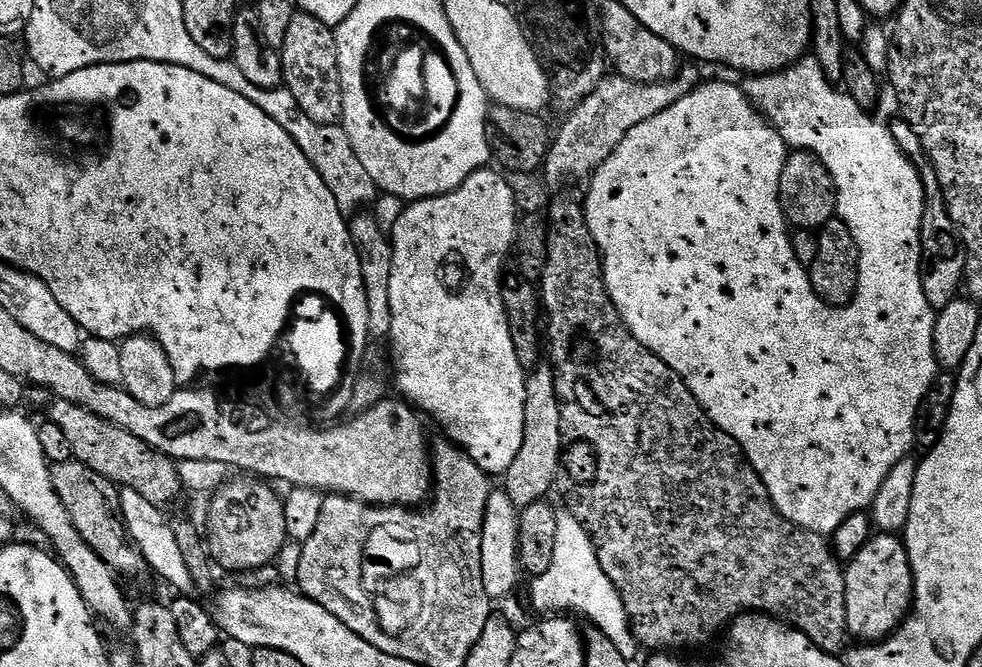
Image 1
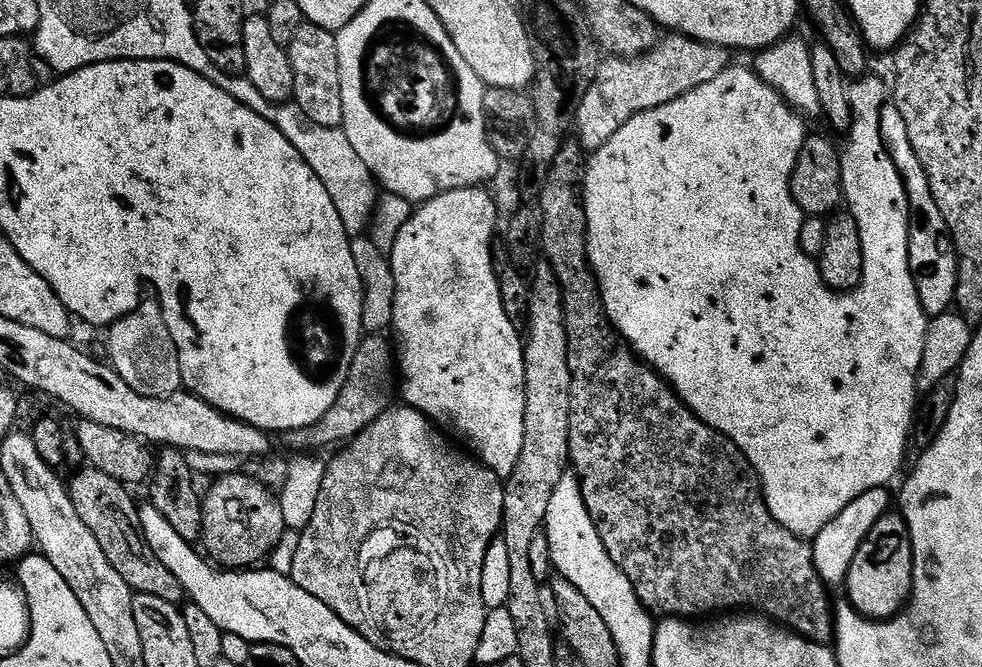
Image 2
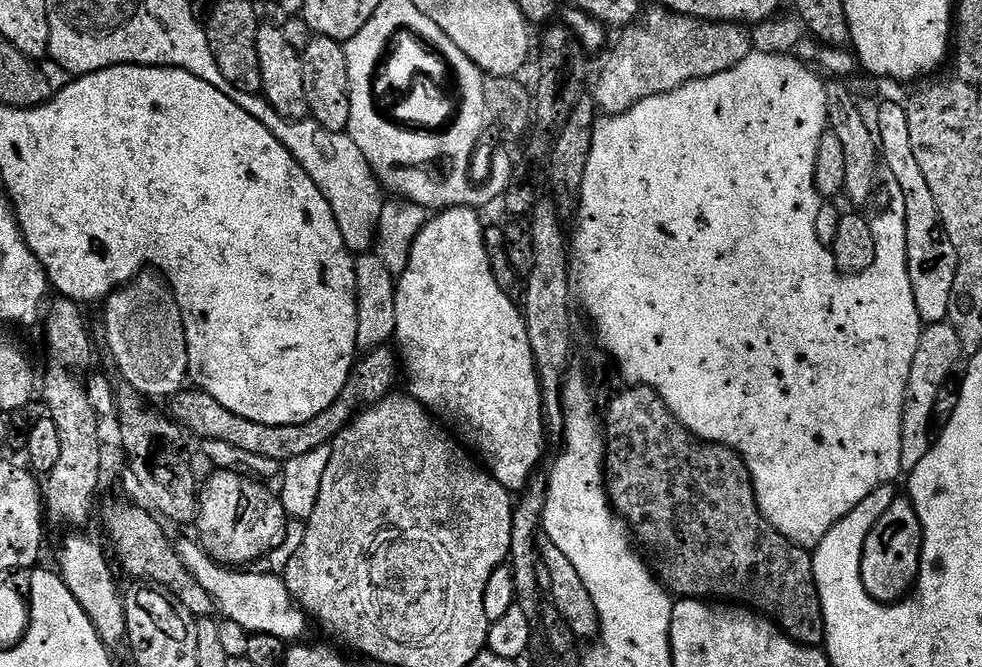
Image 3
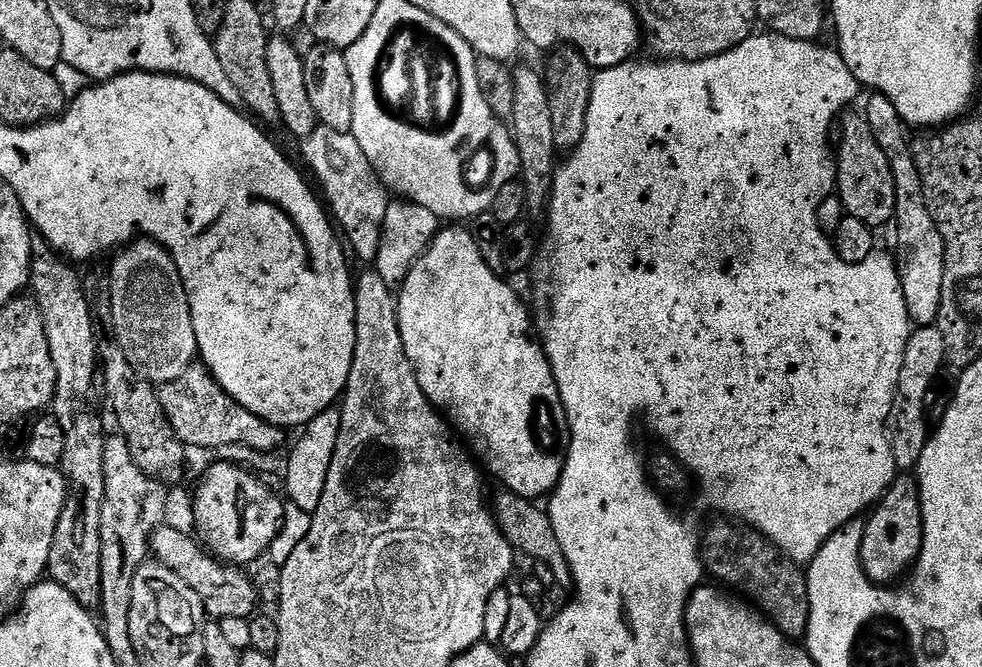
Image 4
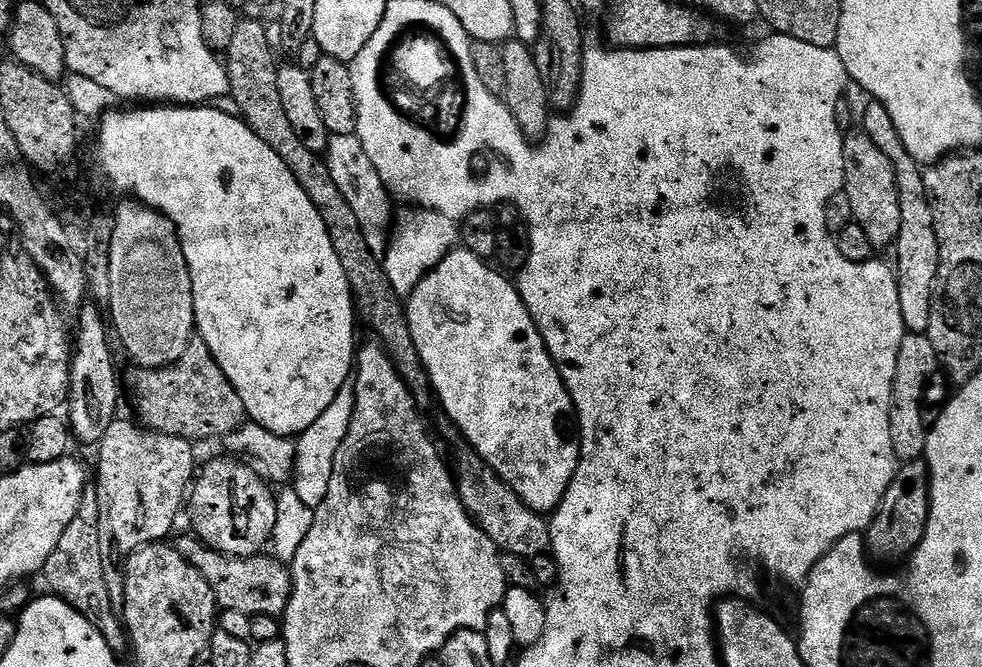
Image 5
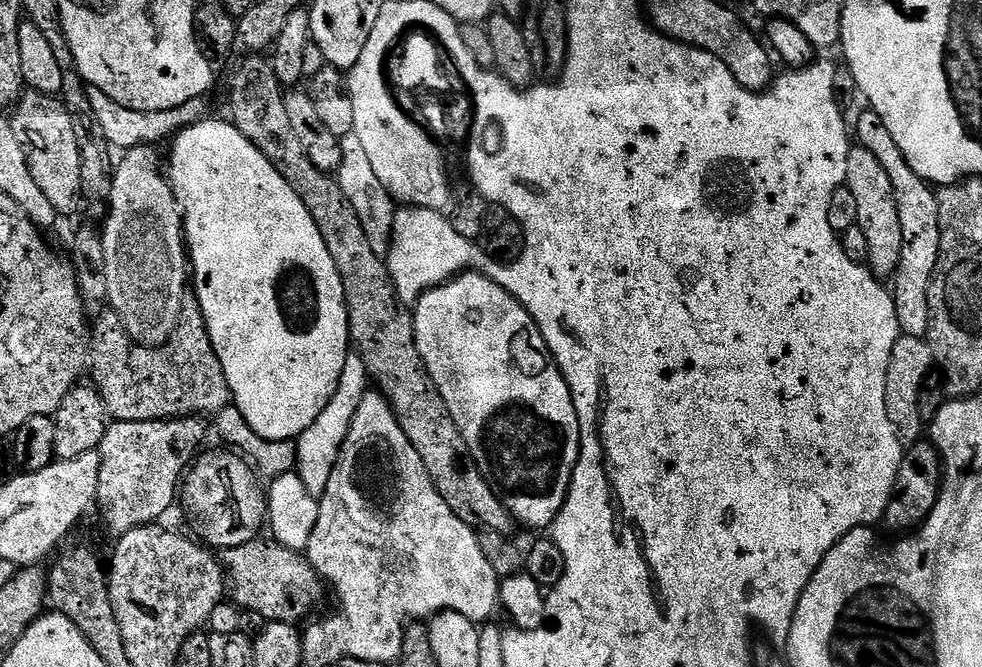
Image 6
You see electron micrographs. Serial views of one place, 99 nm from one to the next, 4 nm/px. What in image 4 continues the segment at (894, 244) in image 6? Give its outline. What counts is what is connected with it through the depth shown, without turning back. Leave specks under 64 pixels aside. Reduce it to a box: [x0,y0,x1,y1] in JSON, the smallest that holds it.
[835,112,896,230]

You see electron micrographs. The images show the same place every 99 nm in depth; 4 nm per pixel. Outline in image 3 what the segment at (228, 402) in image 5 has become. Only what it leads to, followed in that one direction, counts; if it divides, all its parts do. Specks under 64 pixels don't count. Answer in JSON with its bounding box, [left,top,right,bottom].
[174,346,398,462]

